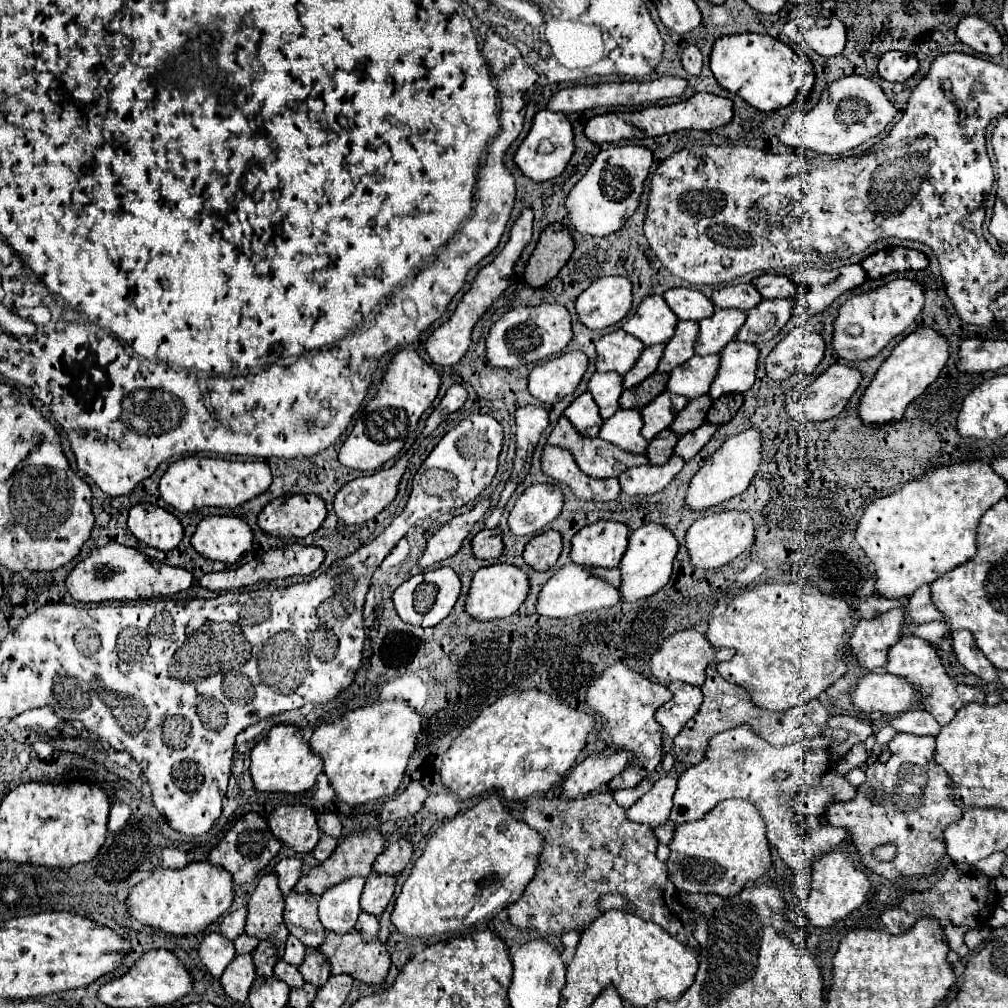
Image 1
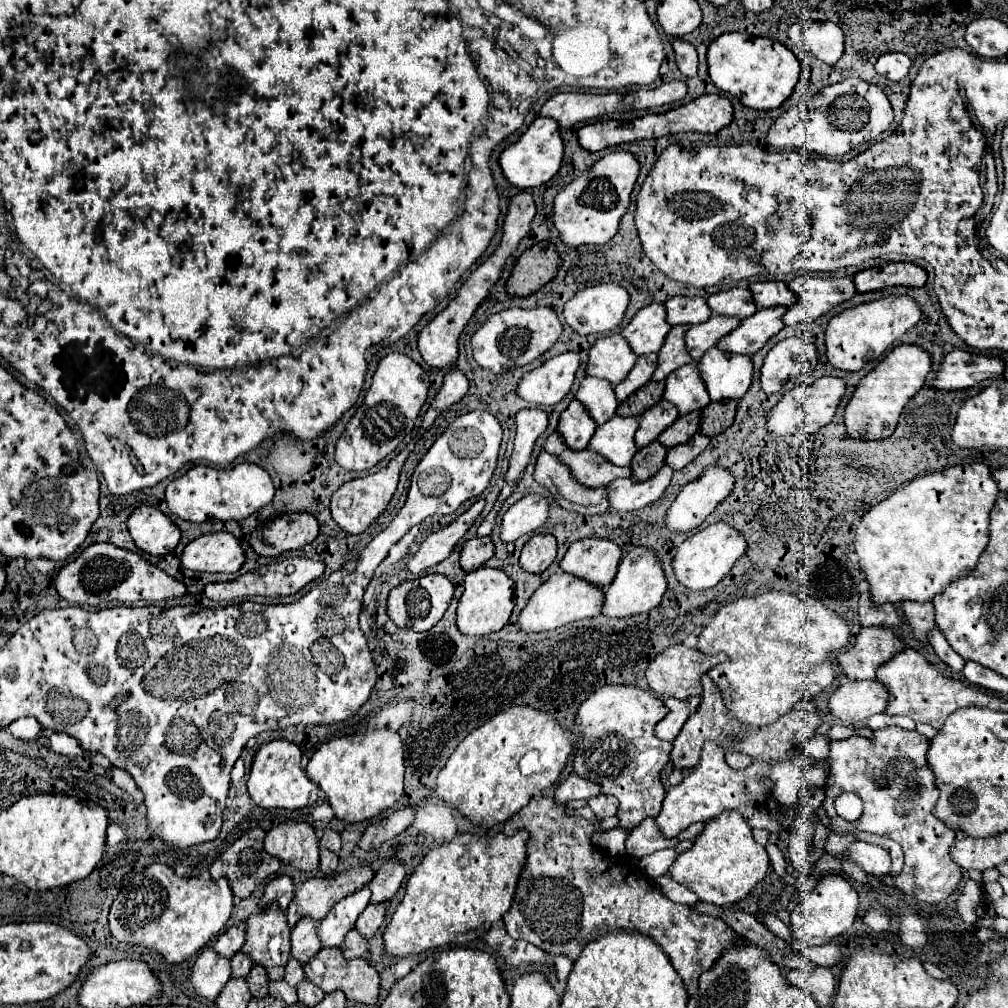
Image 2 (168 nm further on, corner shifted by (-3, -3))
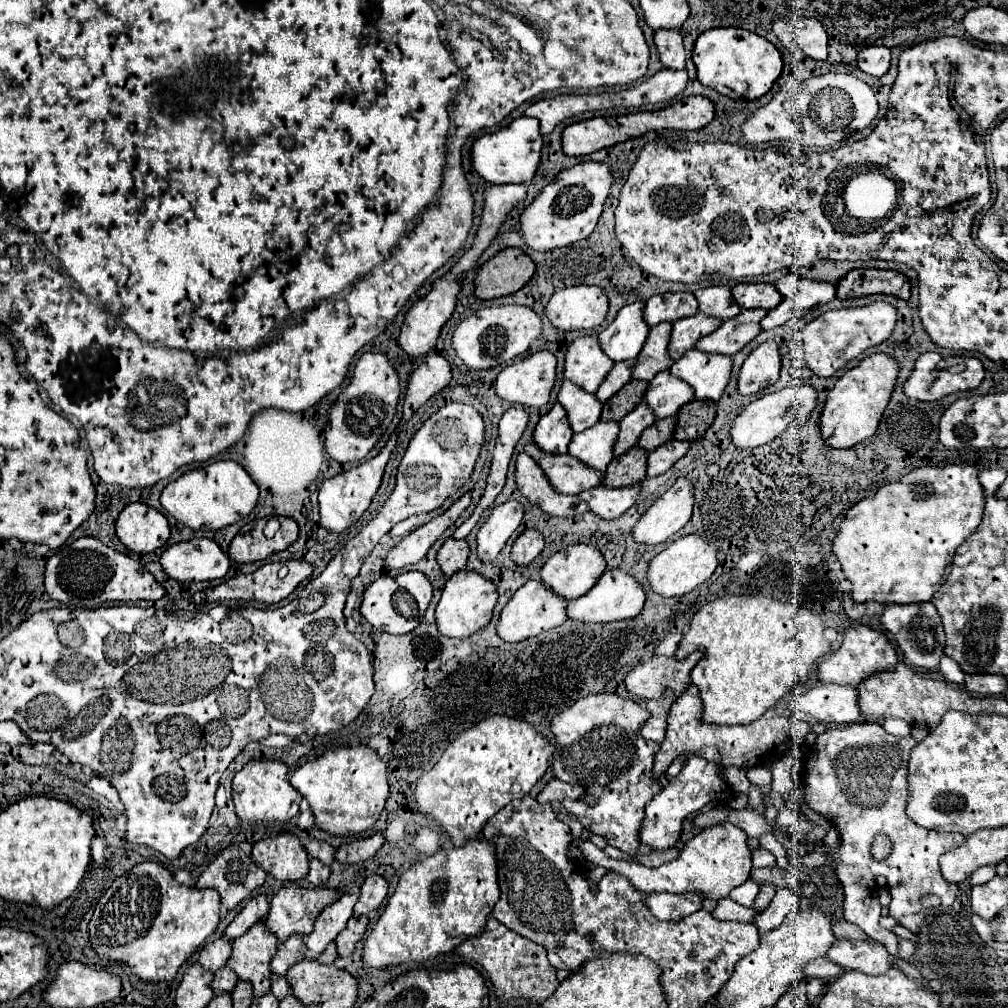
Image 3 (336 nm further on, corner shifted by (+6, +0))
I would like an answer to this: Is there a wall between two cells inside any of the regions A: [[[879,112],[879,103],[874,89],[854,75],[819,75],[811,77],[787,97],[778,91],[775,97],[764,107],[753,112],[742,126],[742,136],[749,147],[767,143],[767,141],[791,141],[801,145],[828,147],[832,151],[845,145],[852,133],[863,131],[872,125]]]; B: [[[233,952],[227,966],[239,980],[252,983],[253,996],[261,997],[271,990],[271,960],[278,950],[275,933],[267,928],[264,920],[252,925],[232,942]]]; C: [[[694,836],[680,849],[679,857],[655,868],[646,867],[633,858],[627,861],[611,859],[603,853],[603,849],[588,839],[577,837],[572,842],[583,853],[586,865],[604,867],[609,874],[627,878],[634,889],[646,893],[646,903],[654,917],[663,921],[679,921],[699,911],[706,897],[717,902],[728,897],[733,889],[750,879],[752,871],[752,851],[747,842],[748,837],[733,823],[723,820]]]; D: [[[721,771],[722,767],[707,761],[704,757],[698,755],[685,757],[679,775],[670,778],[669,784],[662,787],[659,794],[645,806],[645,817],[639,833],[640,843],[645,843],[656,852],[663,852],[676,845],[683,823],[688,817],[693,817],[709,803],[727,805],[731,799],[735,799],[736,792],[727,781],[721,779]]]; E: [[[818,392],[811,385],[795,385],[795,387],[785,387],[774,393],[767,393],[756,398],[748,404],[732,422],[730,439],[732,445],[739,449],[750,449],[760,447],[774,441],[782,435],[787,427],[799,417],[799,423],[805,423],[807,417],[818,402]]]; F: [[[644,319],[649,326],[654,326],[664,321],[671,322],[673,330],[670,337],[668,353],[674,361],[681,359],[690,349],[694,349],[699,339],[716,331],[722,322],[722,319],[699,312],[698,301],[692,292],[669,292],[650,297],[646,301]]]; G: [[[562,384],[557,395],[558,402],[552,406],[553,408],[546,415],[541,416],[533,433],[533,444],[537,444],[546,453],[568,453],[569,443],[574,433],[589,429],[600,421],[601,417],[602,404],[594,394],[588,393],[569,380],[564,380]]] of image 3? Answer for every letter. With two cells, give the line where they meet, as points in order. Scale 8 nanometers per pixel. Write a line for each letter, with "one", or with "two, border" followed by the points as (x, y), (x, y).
A: one
B: one
C: two, border (647, 894), (662, 891), (674, 893), (694, 891), (704, 897)
D: one
E: one
F: two, border (698, 312), (690, 316), (678, 318), (672, 324)
G: two, border (557, 402), (564, 408), (570, 428), (574, 432)

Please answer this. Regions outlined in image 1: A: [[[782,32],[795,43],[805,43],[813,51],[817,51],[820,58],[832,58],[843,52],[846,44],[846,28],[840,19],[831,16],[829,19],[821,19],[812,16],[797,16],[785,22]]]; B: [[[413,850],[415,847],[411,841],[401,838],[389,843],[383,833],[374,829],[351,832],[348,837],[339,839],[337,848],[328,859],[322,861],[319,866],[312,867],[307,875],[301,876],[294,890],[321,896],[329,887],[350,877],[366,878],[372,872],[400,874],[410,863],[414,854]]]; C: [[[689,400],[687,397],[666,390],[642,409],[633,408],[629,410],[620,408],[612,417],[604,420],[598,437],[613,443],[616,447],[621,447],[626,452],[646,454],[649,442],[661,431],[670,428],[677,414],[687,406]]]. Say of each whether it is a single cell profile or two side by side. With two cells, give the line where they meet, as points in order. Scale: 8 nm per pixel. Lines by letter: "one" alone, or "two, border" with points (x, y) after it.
A: one
B: two, border (389, 843), (374, 859), (372, 864), (373, 871)
C: two, border (642, 409), (640, 412), (643, 424), (640, 432), (650, 441)

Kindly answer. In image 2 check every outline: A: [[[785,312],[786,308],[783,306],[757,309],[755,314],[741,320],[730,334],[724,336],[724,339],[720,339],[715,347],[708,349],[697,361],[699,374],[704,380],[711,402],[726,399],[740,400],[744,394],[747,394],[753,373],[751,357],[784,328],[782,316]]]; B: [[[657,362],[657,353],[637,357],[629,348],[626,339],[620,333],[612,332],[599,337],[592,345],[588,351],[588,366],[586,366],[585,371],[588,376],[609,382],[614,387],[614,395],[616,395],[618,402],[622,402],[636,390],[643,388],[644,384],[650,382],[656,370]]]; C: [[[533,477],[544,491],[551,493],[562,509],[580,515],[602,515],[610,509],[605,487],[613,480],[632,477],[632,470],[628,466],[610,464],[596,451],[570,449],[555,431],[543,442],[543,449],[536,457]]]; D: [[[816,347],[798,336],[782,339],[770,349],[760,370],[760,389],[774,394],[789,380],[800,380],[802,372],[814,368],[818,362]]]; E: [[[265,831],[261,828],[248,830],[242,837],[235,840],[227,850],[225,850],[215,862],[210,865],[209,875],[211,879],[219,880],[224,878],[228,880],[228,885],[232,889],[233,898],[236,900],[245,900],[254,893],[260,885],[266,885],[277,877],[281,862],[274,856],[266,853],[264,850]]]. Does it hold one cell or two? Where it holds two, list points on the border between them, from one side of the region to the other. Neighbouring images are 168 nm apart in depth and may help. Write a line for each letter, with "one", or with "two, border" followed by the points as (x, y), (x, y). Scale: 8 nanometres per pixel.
A: two, border (714, 347), (724, 351), (745, 354), (750, 357)
B: two, border (637, 357), (627, 374), (612, 386)
C: two, border (543, 449), (563, 463), (582, 485), (604, 487)
D: one
E: one

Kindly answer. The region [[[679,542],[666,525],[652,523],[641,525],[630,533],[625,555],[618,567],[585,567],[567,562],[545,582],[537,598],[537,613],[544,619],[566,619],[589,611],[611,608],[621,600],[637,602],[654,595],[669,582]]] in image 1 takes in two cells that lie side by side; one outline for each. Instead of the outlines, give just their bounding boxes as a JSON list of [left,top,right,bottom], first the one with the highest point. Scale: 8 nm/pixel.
[[618,523,679,602],[537,562,621,619]]

